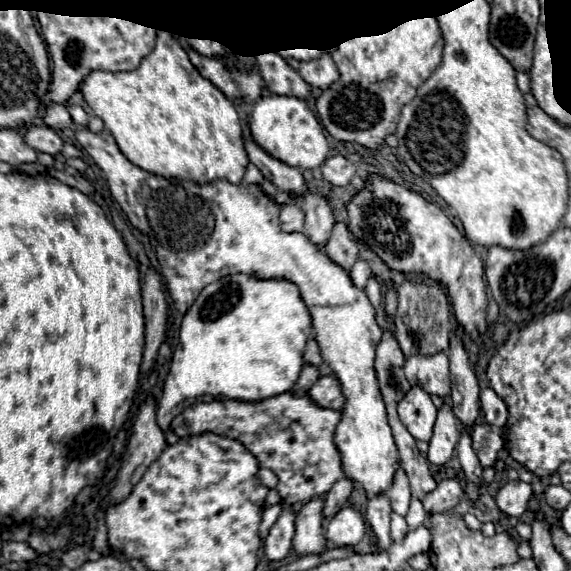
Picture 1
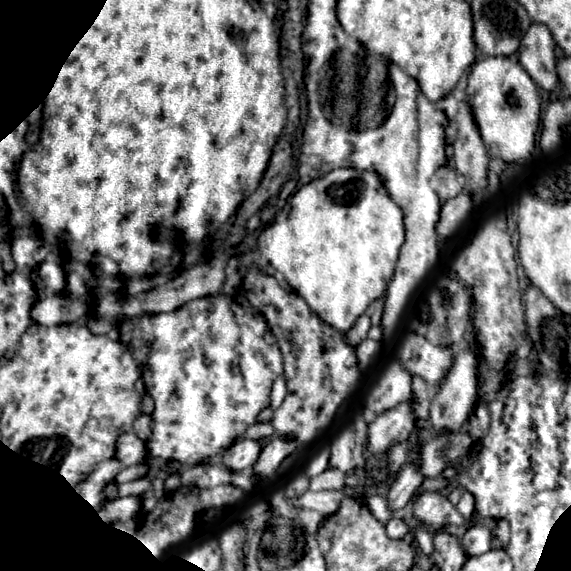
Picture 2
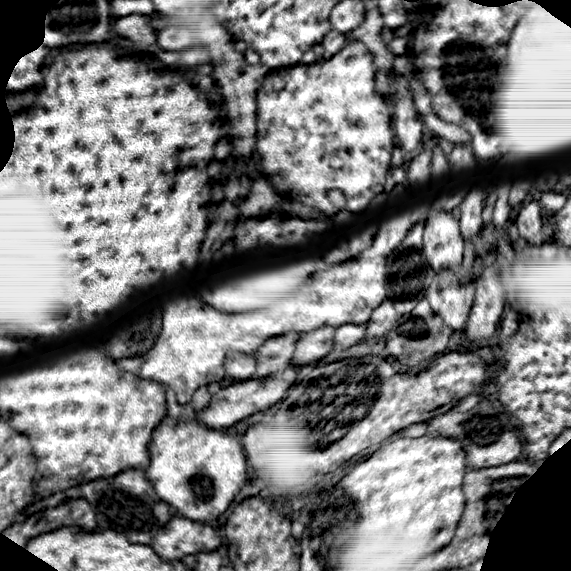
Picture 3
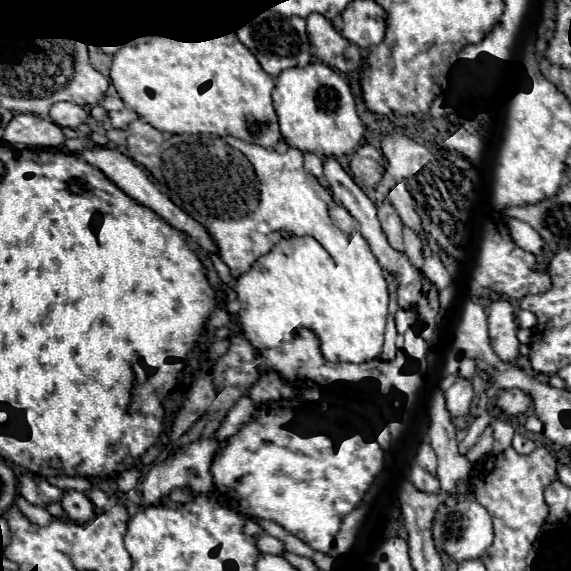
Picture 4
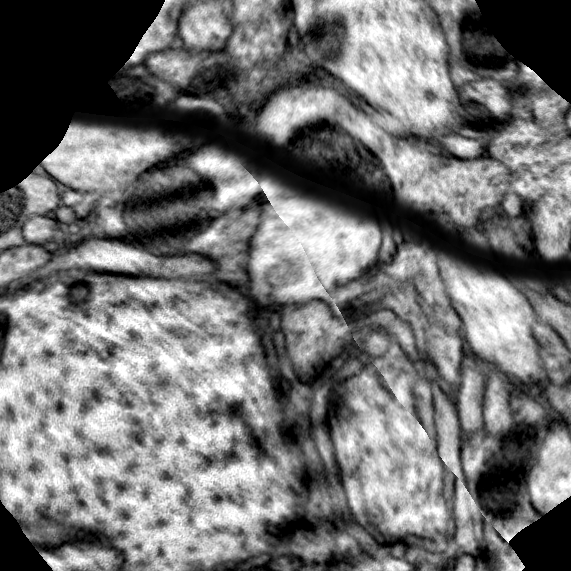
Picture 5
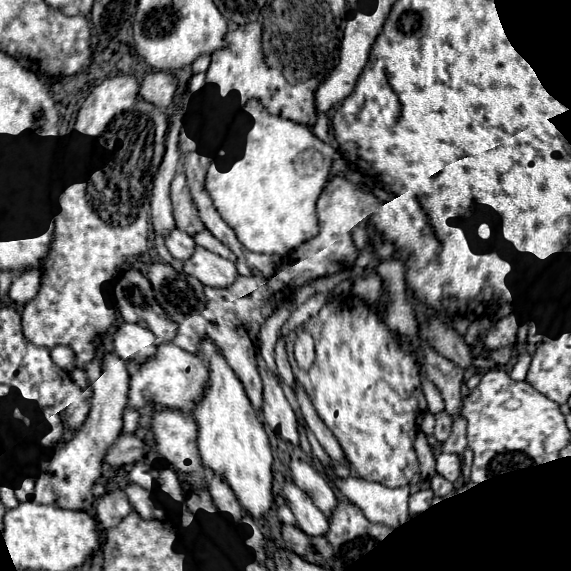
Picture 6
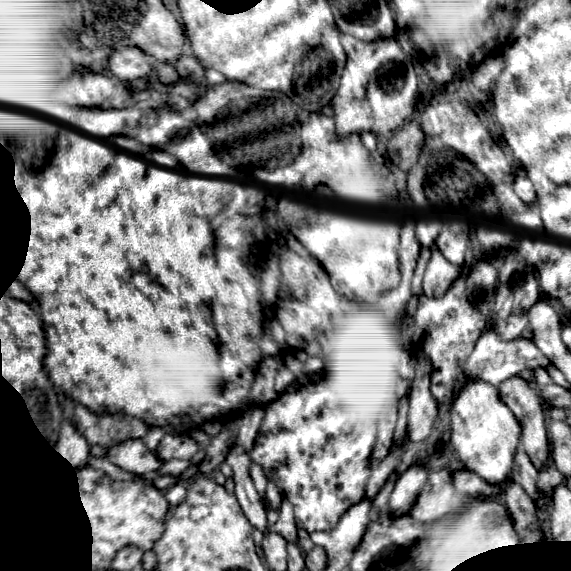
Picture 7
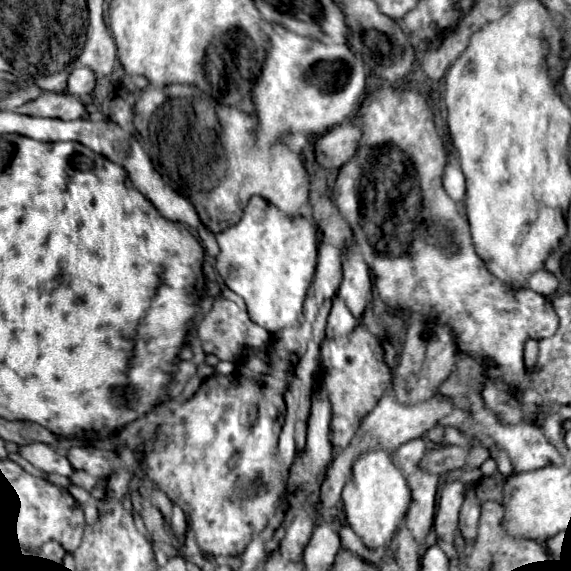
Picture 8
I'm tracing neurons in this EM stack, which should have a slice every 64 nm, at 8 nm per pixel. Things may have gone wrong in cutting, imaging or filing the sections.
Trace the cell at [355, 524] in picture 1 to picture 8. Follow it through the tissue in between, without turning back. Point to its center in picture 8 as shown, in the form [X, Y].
[319, 556]

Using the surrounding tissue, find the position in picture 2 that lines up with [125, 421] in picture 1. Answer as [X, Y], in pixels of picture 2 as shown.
[202, 240]

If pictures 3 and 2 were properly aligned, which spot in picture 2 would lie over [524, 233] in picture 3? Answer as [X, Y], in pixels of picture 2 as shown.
[430, 490]

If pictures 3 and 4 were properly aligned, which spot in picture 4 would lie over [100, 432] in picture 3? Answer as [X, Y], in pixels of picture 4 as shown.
[231, 81]

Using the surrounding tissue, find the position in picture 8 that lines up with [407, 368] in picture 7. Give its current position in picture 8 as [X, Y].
[305, 400]

